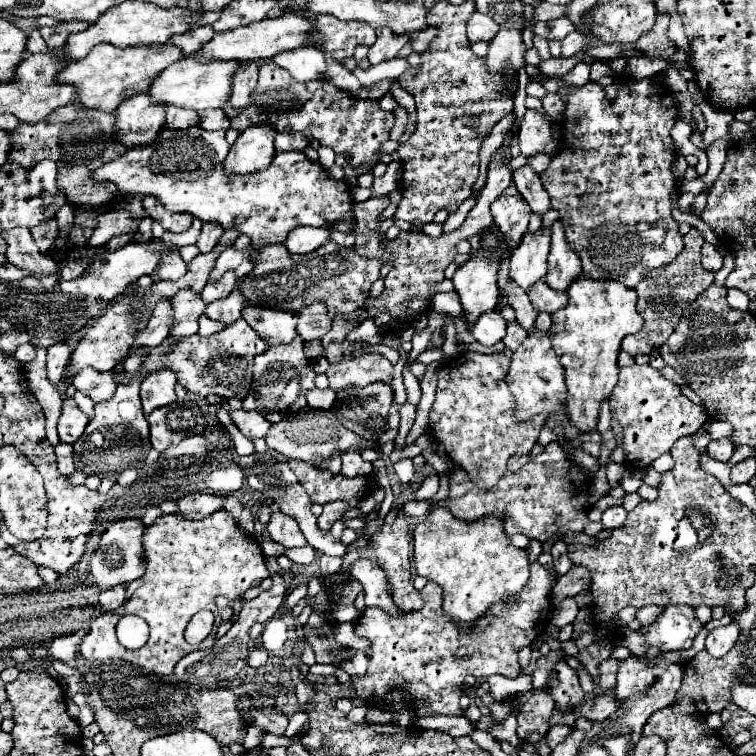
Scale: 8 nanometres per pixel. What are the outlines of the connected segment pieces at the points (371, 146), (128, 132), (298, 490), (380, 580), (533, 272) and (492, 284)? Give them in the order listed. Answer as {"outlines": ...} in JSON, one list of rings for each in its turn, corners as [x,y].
{"outlines":[[[[264,63],[260,67],[258,89],[252,95],[252,103],[244,111],[236,111],[232,103],[222,103],[224,113],[232,121],[234,131],[244,131],[256,123],[268,123],[280,133],[300,131],[308,139],[316,139],[320,145],[332,147],[336,153],[348,157],[352,167],[370,167],[380,159],[380,147],[390,137],[394,125],[394,113],[380,109],[378,101],[364,101],[334,87],[326,79],[298,83],[286,69],[276,63]]],[[[142,93],[124,99],[114,111],[114,117],[114,137],[128,149],[142,147],[152,143],[160,133],[166,105],[156,105],[148,93]]],[[[234,453],[234,461],[246,471],[246,483],[248,483],[254,491],[260,491],[260,493],[264,495],[264,499],[276,503],[278,509],[280,509],[280,513],[290,515],[290,517],[294,517],[294,519],[298,521],[298,525],[300,525],[300,529],[302,529],[306,541],[308,541],[316,551],[322,551],[322,553],[328,553],[328,555],[334,555],[334,557],[344,557],[344,555],[348,553],[348,547],[346,547],[340,539],[336,539],[332,533],[324,533],[324,531],[318,529],[316,517],[310,513],[312,501],[308,499],[306,491],[302,489],[302,485],[298,483],[296,475],[292,473],[292,469],[290,469],[286,463],[276,461],[270,453],[254,453],[254,455],[250,455],[250,457],[240,457],[240,455]]],[[[358,559],[346,569],[354,579],[364,585],[366,591],[366,607],[384,607],[390,613],[402,613],[388,593],[388,579],[386,573],[380,569],[376,559]]],[[[540,227],[536,233],[526,231],[520,247],[510,255],[512,279],[524,289],[540,281],[546,275],[548,253],[550,253],[550,229]]],[[[492,235],[482,237],[482,249],[480,255],[470,255],[470,261],[464,263],[452,277],[454,281],[454,291],[460,297],[462,309],[464,309],[464,317],[466,323],[476,323],[476,317],[496,309],[500,293],[498,293],[498,285],[496,285],[496,273],[498,273],[498,263],[500,263],[500,253],[498,249],[508,249],[508,243],[500,237],[500,241],[496,241]]]]}

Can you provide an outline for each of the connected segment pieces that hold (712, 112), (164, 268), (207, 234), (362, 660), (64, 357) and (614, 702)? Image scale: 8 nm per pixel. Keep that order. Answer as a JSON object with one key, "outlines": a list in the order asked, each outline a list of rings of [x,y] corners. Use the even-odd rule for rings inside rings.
{"outlines":[[[[696,95],[696,97],[694,97],[694,105],[698,105],[698,107],[704,111],[706,122],[706,130],[702,134],[704,147],[708,147],[712,141],[716,141],[716,139],[720,139],[720,137],[732,139],[732,135],[730,135],[730,131],[728,131],[728,125],[730,125],[730,121],[734,119],[732,113],[714,109],[710,103],[704,101],[702,95]]],[[[166,245],[166,247],[168,247],[168,251],[166,251],[164,259],[160,259],[160,267],[156,269],[158,277],[160,279],[180,279],[180,277],[184,277],[184,273],[186,273],[184,259],[180,257],[176,247],[170,247],[170,245]]],[[[204,223],[202,225],[202,233],[200,233],[200,239],[198,239],[198,247],[202,253],[208,253],[212,251],[212,247],[218,243],[218,239],[222,237],[224,229],[218,225],[218,223]]],[[[350,649],[350,659],[340,659],[340,663],[334,661],[334,665],[346,669],[348,675],[358,675],[358,677],[364,677],[366,673],[366,667],[368,667],[368,661],[366,661],[366,655],[362,651],[352,651]]],[[[58,341],[54,345],[50,345],[46,349],[48,353],[48,379],[52,385],[58,385],[66,373],[66,367],[68,367],[68,361],[70,361],[70,347],[66,341]]],[[[612,691],[604,693],[604,695],[598,695],[598,697],[592,697],[588,699],[582,707],[580,707],[580,713],[582,717],[590,719],[592,723],[602,723],[604,719],[608,719],[612,713],[616,713],[620,707],[616,695]]]]}

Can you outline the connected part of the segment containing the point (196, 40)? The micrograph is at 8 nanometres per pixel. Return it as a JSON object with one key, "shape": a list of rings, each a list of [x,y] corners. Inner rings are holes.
{"shape":[[[196,27],[196,29],[188,29],[184,35],[174,35],[170,43],[180,47],[182,53],[190,55],[190,53],[196,53],[212,37],[214,37],[214,31],[210,27]]]}

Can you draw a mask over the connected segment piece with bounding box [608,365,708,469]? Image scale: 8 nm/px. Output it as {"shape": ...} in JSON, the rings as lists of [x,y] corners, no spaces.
{"shape":[[[650,365],[622,367],[616,389],[608,401],[610,411],[616,415],[616,421],[622,427],[622,449],[626,453],[626,461],[640,469],[650,467],[654,459],[672,449],[676,439],[694,435],[694,431],[698,431],[704,421],[708,421],[702,405],[696,405],[684,397],[676,383],[668,381],[658,369]]]}

